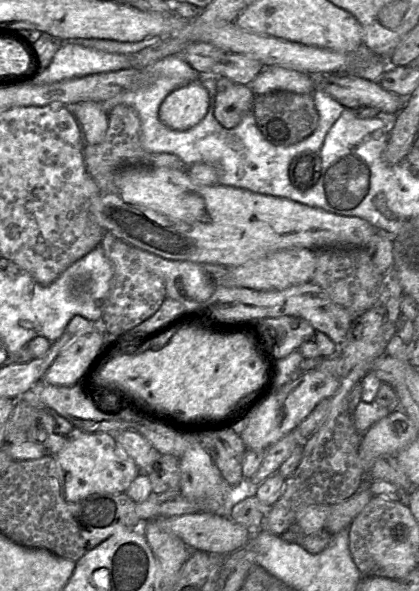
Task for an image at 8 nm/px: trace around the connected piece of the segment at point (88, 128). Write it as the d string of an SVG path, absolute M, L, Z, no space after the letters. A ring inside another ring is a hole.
M82 101L67 104L78 121L86 145L100 143L108 129L108 115L98 102Z

